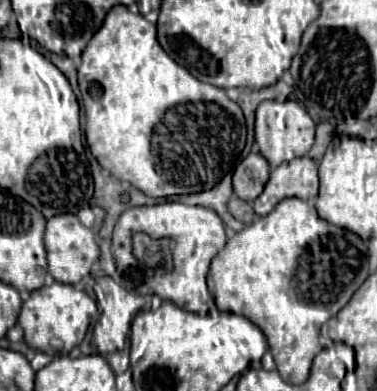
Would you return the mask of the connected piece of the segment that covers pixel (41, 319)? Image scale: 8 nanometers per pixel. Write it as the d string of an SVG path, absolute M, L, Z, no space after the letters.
M59 284L43 286L35 292L31 292L31 298L23 302L21 314L19 314L19 326L25 330L25 342L31 350L49 352L51 338L59 338L65 344L65 350L79 346L87 334L87 328L91 322L99 318L99 310L93 298L89 298L87 292L77 290L71 284Z

